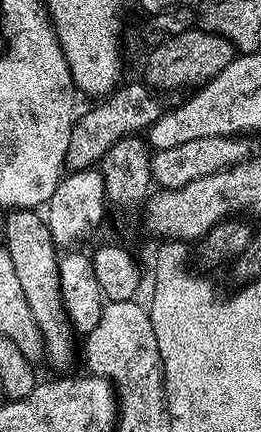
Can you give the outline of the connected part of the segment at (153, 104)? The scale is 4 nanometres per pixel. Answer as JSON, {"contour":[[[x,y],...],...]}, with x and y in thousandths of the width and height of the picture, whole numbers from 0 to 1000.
{"contour":[[[552,188],[498,199],[452,197],[375,245],[314,262],[272,296],[272,326],[257,333],[249,382],[268,396],[330,394],[383,377],[387,366],[460,319],[536,313],[617,273],[625,245],[605,220]]]}

